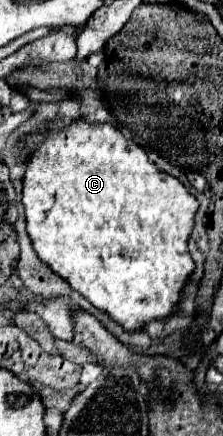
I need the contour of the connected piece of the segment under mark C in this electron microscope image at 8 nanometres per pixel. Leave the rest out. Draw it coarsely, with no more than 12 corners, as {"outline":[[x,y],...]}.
{"outline":[[108,123],[42,127],[38,257],[124,331],[180,311],[198,199]]}

